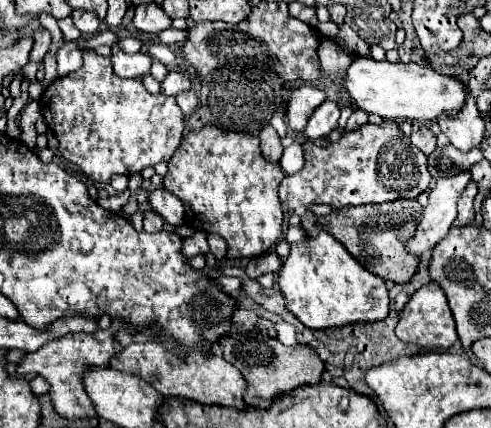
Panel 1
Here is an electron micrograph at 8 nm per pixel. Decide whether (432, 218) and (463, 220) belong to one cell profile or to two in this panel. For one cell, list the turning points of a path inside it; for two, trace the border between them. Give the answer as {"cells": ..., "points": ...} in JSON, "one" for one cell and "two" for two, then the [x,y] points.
{"cells":"two","points":[[456,224],[458,200],[461,198],[462,192],[466,189],[466,186],[468,185],[468,182],[471,179]]}

